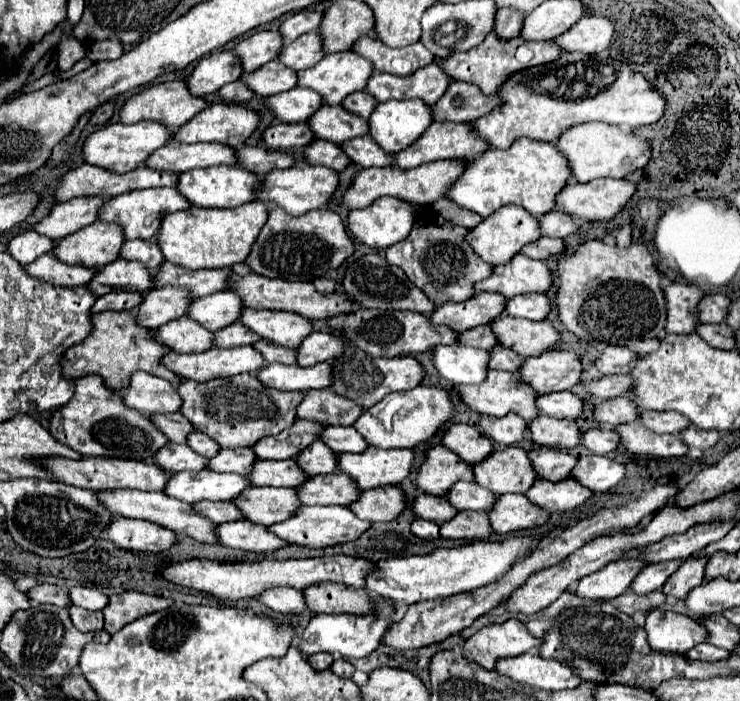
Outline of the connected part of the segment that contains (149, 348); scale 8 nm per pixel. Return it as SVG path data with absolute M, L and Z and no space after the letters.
M121 310L121 312L99 312L93 314L93 330L87 336L87 340L83 344L71 346L67 350L67 366L65 366L65 378L81 378L87 374L97 374L105 380L105 384L113 390L121 390L121 388L129 388L129 376L135 370L143 370L147 374L153 376L161 376L165 380L169 380L171 384L179 384L181 378L167 370L161 360L165 354L169 354L171 350L165 348L165 344L157 342L153 336L153 328L141 328L141 324L137 324L137 318L133 312L129 310Z

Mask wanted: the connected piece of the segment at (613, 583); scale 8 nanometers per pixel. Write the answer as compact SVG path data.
M615 560L601 570L581 578L571 590L579 598L611 600L623 594L643 566L637 560Z

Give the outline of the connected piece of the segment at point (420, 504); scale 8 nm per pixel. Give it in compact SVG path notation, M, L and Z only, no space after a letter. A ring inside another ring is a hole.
M419 494L413 502L413 510L419 518L431 520L431 522L437 522L437 524L443 524L445 520L451 520L459 512L447 500L439 498L439 496L431 496L431 494Z

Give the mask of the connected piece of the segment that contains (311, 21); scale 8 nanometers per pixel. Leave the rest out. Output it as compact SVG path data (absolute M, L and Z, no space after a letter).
M301 10L301 12L291 14L281 24L281 34L285 36L285 42L293 42L301 34L317 30L321 24L321 16L323 16L323 12L311 12L311 10Z

